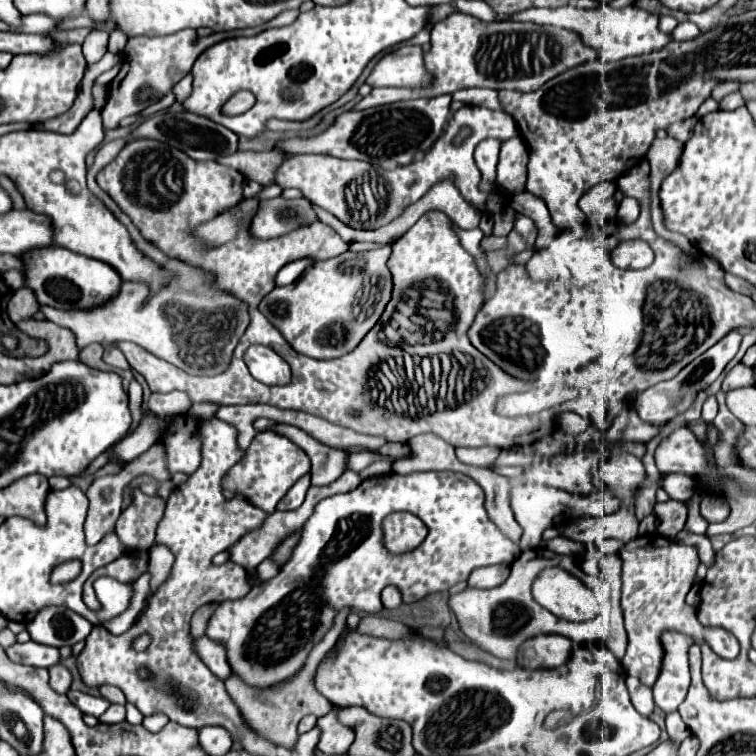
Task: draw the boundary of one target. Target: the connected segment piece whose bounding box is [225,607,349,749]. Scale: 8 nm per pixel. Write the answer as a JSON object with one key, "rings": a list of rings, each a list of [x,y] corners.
{"rings":[[[343,607],[335,619],[333,619],[333,625],[331,629],[325,633],[325,637],[311,649],[311,653],[307,655],[307,661],[305,665],[301,667],[301,671],[289,681],[289,683],[283,683],[283,685],[273,685],[273,687],[251,687],[247,685],[241,677],[237,677],[237,673],[231,673],[229,679],[225,679],[225,691],[229,693],[229,697],[233,699],[233,703],[237,705],[241,717],[245,719],[245,725],[249,725],[249,729],[253,733],[257,733],[259,737],[271,741],[273,745],[281,745],[285,749],[293,749],[295,747],[295,729],[293,729],[293,719],[287,719],[287,711],[289,707],[293,707],[293,695],[295,691],[305,691],[305,679],[311,679],[311,675],[315,673],[315,667],[319,665],[319,661],[325,657],[325,653],[335,645],[337,641],[337,635],[341,633],[343,625],[345,625],[345,619],[349,615],[349,609]]]}

